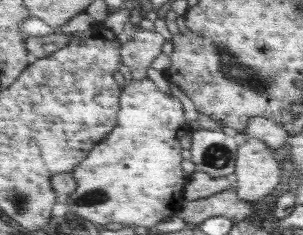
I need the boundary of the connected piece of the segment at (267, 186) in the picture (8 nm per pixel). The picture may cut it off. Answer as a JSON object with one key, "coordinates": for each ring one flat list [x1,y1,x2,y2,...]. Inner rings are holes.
{"coordinates":[[260,138,239,142,235,171,238,197,248,202,266,198,280,182,278,160,270,156,268,145]]}

